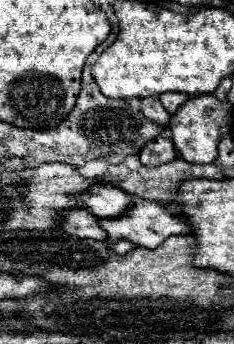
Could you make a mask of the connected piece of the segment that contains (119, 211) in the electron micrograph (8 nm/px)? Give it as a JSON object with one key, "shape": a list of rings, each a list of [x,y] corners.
{"shape":[[[114,185],[92,187],[90,191],[82,193],[80,199],[84,201],[86,209],[100,219],[116,219],[132,207],[130,195]]]}

